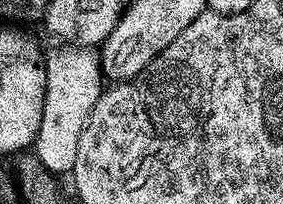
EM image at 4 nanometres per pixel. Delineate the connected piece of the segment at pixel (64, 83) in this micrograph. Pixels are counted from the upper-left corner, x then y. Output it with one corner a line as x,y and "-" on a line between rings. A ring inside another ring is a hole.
85,46
58,48
55,54
45,55
46,95
40,128
34,138
33,153
40,164
55,176
69,175
76,164
76,148
80,148
80,132
90,119
90,113
104,89
104,75
99,55

